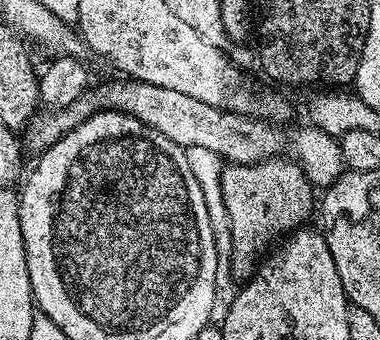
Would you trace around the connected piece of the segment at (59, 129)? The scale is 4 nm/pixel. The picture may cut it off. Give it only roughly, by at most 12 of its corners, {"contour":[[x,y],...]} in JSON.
{"contour":[[138,80],[91,88],[23,132],[39,155],[100,111],[124,111],[225,162],[279,156],[273,122]]}

